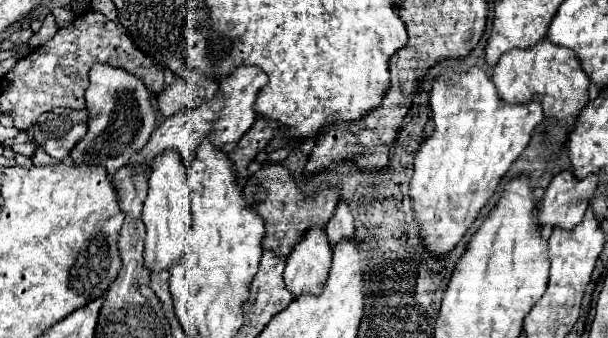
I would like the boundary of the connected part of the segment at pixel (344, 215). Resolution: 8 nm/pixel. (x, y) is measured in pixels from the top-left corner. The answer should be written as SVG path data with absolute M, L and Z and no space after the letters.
M344 201L338 203L334 217L328 221L324 231L332 249L334 245L338 245L338 241L342 241L342 237L354 237L354 217Z

